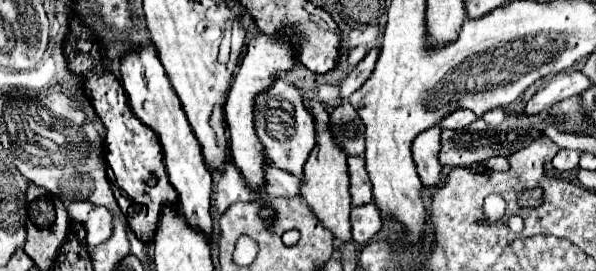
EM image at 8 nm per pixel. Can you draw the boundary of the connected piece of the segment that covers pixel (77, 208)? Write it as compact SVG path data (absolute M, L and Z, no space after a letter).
M75 201L75 203L69 205L67 211L69 211L69 215L71 215L75 221L87 221L87 215L89 215L91 209L95 209L93 203L89 203L89 201Z

